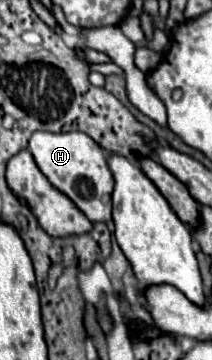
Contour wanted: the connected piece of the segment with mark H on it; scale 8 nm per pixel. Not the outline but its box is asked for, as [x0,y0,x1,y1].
[30,130,112,222]

